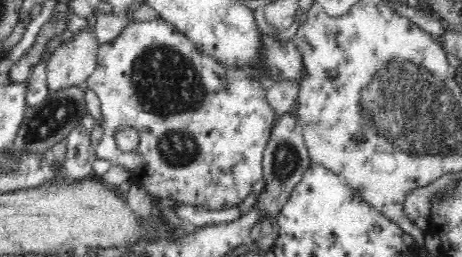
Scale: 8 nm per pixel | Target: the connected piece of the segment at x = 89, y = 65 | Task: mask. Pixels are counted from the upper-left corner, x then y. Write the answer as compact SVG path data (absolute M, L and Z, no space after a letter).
M91 25L76 33L72 41L58 47L46 66L48 89L63 90L87 81L96 68L98 48L100 45Z

